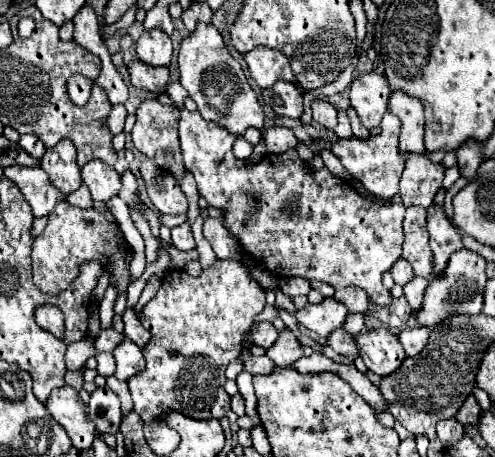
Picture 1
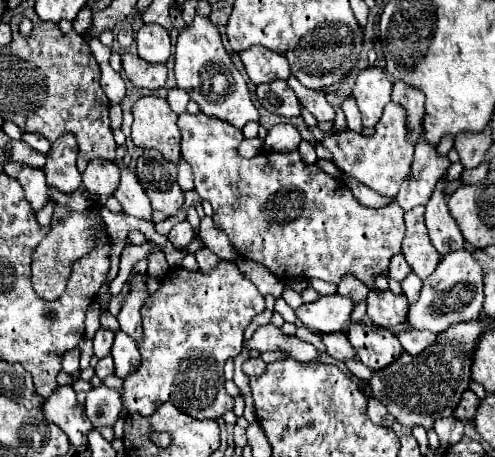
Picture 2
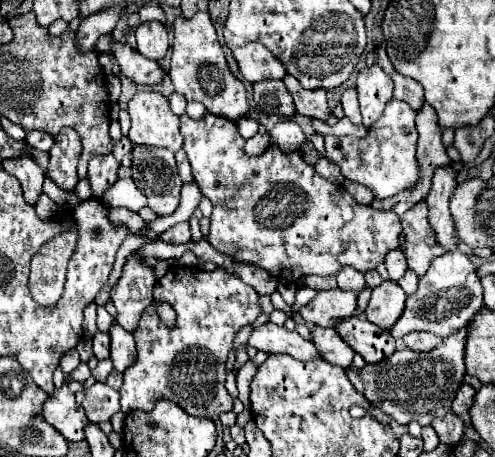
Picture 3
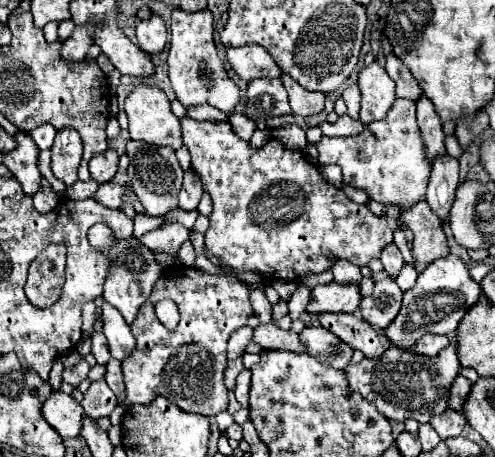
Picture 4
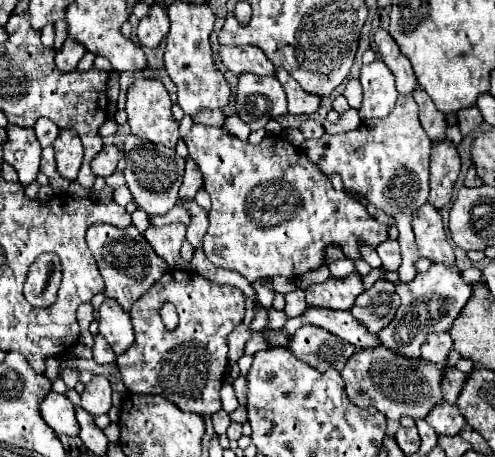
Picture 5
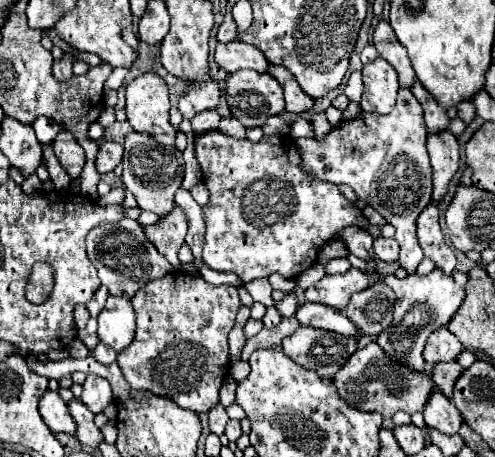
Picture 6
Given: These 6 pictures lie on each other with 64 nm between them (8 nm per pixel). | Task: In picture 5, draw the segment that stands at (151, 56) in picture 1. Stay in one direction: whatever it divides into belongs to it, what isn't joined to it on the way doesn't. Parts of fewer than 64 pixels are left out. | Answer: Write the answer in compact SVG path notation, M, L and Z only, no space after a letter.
M150 4L148 14L138 24L138 40L142 46L156 48L168 34L170 20L160 4Z

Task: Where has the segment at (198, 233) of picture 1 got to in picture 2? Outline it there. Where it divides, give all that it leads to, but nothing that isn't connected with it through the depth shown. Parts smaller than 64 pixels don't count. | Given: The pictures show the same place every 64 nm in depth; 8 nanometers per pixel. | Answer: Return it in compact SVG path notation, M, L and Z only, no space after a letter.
M208 248L200 250L196 254L196 260L198 260L198 266L200 266L202 272L212 272L218 266L218 262L220 262L220 258L216 254L212 254Z

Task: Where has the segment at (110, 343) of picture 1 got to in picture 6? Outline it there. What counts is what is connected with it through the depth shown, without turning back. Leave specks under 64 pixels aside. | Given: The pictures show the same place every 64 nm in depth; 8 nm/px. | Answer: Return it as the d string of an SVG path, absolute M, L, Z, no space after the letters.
M98 342L98 346L96 346L96 350L92 352L92 356L94 356L98 362L102 362L102 364L116 362L116 352L114 352L112 348L108 348L106 344L102 344L102 342Z

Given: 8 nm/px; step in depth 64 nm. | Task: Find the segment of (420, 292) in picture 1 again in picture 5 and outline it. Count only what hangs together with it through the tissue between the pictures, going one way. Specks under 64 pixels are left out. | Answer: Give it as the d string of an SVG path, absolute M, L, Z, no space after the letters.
M400 94L394 112L390 112L384 120L364 120L356 130L344 134L324 134L318 140L306 140L300 148L304 148L308 160L316 164L324 176L330 178L338 174L348 190L364 196L378 210L394 218L402 248L402 264L398 268L400 282L412 280L412 276L416 276L414 262L420 258L412 230L412 216L416 216L418 208L428 202L430 192L430 138L420 126L418 104L412 96Z

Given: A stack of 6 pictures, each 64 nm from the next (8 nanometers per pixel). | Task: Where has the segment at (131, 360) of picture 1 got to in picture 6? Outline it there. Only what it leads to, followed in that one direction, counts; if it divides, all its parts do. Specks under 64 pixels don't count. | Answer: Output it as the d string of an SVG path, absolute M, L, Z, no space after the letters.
M108 296L106 306L102 308L98 316L98 338L114 348L116 352L122 352L134 338L134 308L128 296Z

